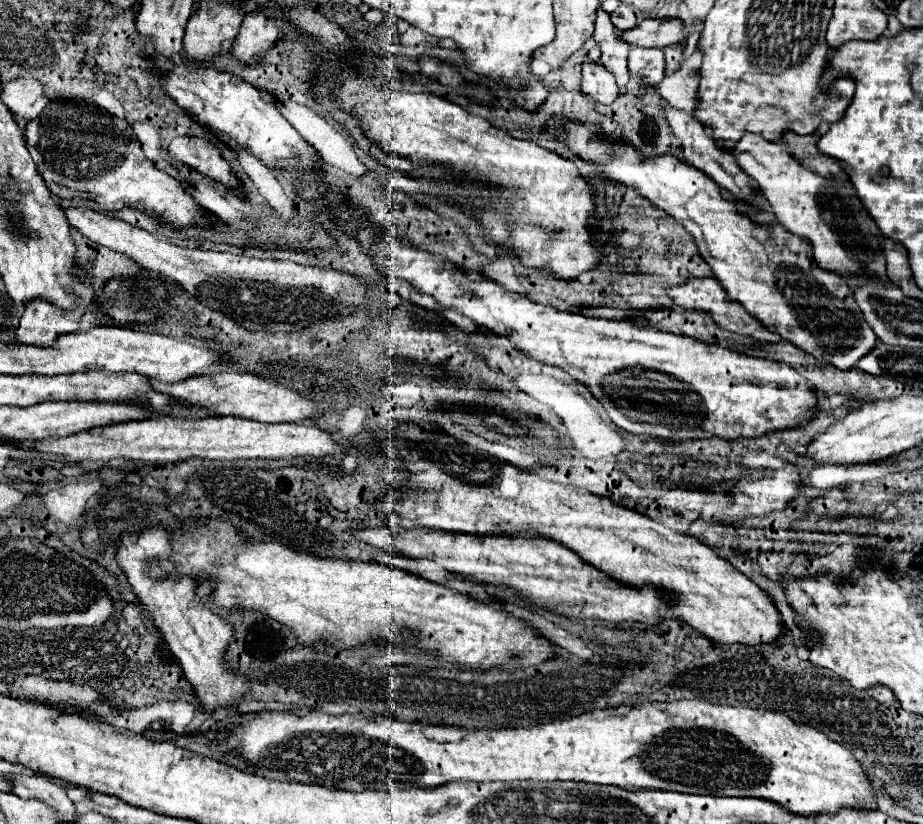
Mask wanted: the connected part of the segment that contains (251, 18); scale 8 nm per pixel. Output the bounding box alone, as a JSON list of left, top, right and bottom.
[232,9,280,63]

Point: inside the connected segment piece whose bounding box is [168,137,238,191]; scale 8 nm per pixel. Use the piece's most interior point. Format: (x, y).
(200, 154)

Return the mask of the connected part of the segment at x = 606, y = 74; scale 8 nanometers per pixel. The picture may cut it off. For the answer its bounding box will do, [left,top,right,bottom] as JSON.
[582,61,618,103]

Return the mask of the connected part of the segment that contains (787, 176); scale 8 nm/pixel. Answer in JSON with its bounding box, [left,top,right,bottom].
[732,133,888,279]

